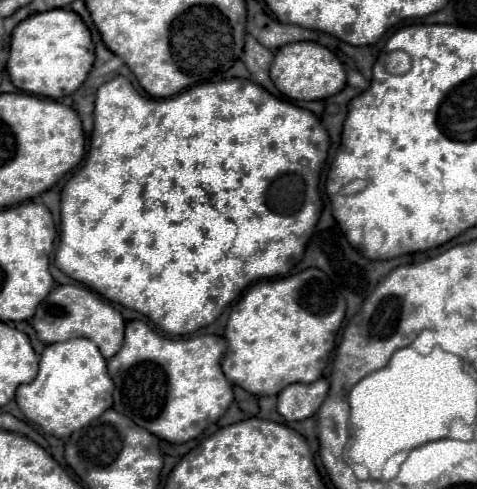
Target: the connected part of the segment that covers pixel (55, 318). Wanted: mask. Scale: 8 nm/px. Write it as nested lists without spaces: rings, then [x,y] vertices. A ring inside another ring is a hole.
[[[57,285],[49,293],[49,297],[37,307],[37,313],[33,317],[33,327],[37,331],[39,341],[43,343],[57,343],[73,337],[87,337],[93,343],[97,343],[103,357],[109,359],[121,349],[125,321],[123,321],[123,315],[117,309],[113,309],[105,299],[101,299],[97,293],[75,285]]]

